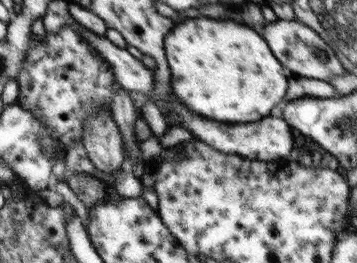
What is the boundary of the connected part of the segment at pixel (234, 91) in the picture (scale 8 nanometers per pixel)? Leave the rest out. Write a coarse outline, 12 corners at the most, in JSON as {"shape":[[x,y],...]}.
{"shape":[[189,18],[165,37],[170,86],[199,116],[255,122],[287,92],[267,42]]}

